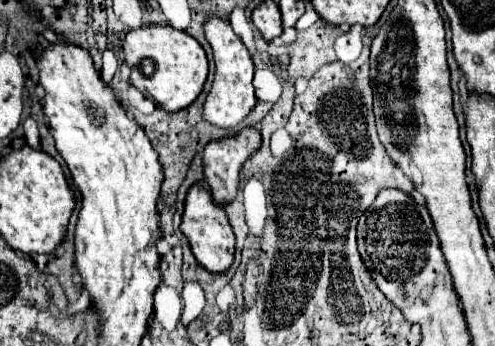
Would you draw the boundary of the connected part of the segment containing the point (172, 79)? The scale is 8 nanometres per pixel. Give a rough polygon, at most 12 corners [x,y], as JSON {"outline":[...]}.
{"outline":[[170,25],[126,33],[130,83],[164,111],[204,87],[200,43]]}

